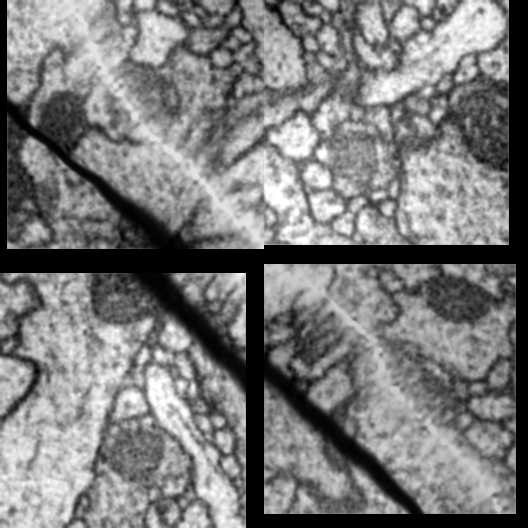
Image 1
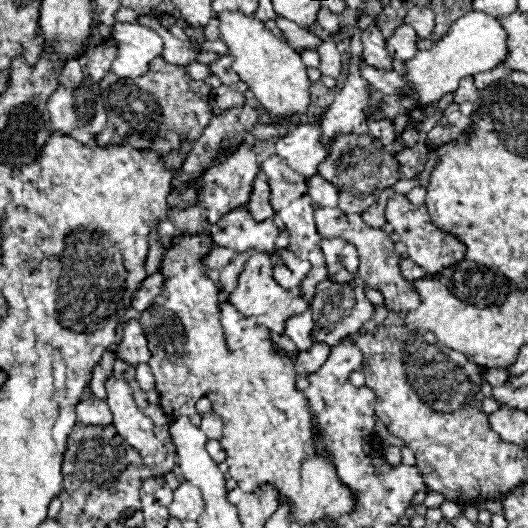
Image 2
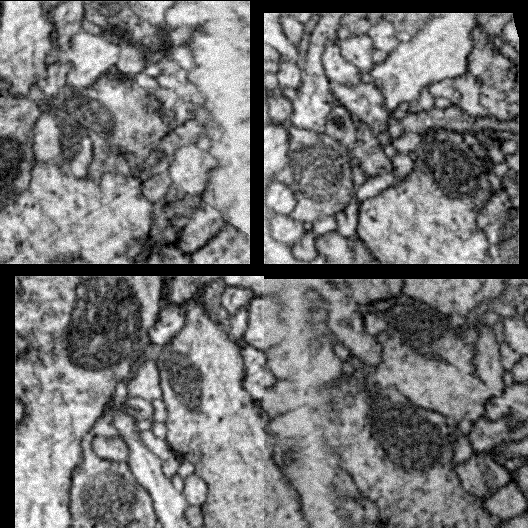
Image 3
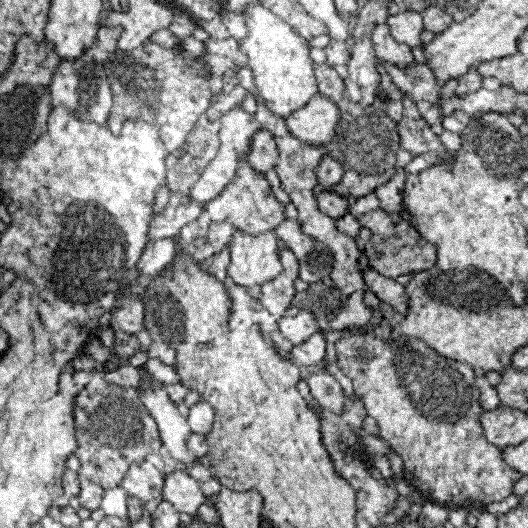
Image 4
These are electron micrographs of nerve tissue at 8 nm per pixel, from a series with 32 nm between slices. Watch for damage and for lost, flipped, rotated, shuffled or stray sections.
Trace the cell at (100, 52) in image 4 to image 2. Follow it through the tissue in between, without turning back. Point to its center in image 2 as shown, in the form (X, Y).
(98, 65)

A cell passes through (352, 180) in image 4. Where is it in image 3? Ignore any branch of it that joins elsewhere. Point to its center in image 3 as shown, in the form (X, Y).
(320, 171)

